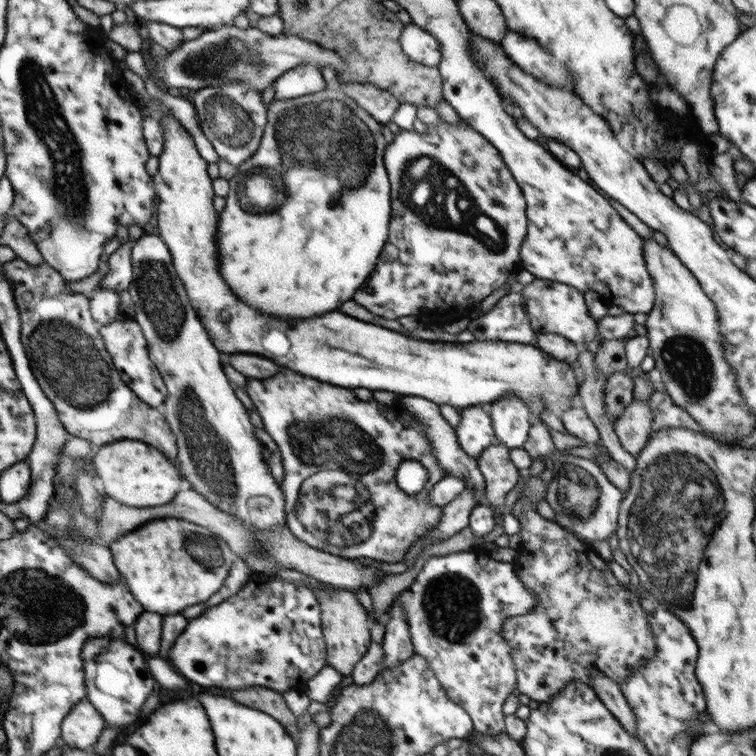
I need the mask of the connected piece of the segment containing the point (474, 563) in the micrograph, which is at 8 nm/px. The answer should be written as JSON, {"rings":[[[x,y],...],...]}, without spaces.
{"rings":[[[472,550],[429,557],[409,589],[398,594],[415,652],[428,661],[448,698],[470,715],[478,733],[493,735],[505,730],[502,706],[517,687],[517,678],[511,648],[501,633],[503,622],[509,616],[530,613],[536,607],[536,599],[519,579],[514,563],[498,561],[489,555],[477,557]]]}

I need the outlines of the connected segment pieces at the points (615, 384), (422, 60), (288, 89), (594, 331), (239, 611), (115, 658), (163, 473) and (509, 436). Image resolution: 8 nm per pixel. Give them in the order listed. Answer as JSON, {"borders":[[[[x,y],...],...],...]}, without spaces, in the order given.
{"borders":[[[[626,368],[626,373],[616,373],[607,377],[606,388],[604,388],[604,410],[609,420],[615,423],[621,417],[624,409],[632,403],[634,382],[632,376],[628,376],[630,369]]],[[[412,22],[403,28],[400,44],[404,54],[410,60],[424,66],[439,66],[442,58],[441,46],[431,32]]],[[[307,62],[284,72],[273,85],[274,99],[284,100],[316,94],[327,87],[327,82],[322,78],[321,67]]],[[[534,279],[518,289],[524,299],[524,312],[536,336],[538,333],[554,333],[580,346],[590,344],[594,340],[602,340],[598,335],[600,321],[594,321],[590,316],[585,296],[577,288],[561,282]]],[[[278,577],[264,584],[246,583],[234,596],[207,608],[200,616],[190,620],[186,630],[170,648],[168,660],[181,676],[200,686],[246,688],[256,685],[279,693],[304,689],[307,680],[327,665],[320,605],[315,594],[306,585],[288,583]]],[[[108,635],[87,638],[81,646],[86,698],[102,714],[108,728],[130,726],[132,722],[136,722],[140,718],[140,708],[152,694],[155,678],[138,650],[128,641]]],[[[120,439],[93,449],[93,464],[97,472],[100,485],[104,484],[104,490],[114,500],[134,506],[134,508],[150,508],[150,506],[162,506],[168,504],[176,492],[180,490],[180,476],[178,470],[168,462],[168,458],[156,450],[156,447],[148,443]]],[[[504,396],[490,406],[495,438],[509,449],[524,446],[528,438],[530,411],[518,396]]]]}

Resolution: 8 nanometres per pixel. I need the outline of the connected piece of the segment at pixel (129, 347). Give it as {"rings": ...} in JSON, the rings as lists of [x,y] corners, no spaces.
{"rings":[[[127,318],[108,325],[100,325],[100,336],[122,382],[136,394],[137,398],[151,407],[155,408],[162,404],[166,399],[167,389],[159,370],[149,358],[148,344],[138,323],[132,318]]]}

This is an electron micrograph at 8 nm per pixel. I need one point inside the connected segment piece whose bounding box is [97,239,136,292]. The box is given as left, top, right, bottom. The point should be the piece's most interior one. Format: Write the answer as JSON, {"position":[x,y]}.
{"position":[120,270]}

